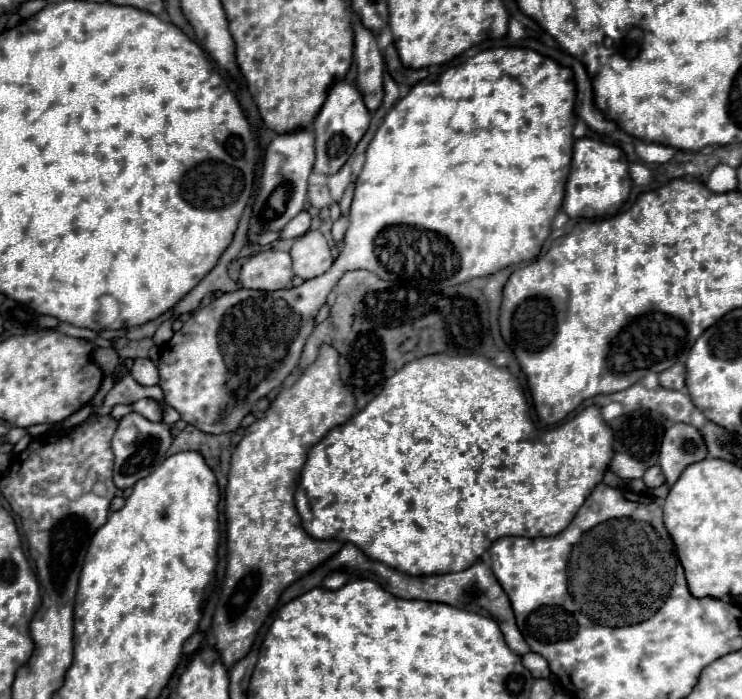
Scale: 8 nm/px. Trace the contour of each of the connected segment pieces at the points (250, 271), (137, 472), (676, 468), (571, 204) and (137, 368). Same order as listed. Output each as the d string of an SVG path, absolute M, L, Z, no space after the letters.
M260 251L252 255L240 269L240 287L276 291L290 285L294 273L290 265L290 255L284 251Z
M128 413L120 419L120 425L112 437L112 449L114 449L114 485L118 489L128 489L136 481L144 479L152 473L152 469L158 465L160 457L168 451L172 443L170 427L164 423L152 423L146 417L138 413Z
M674 423L666 429L658 463L666 477L666 485L674 485L686 465L706 459L708 451L696 427Z
M590 137L576 139L562 210L570 217L582 215L586 219L592 219L594 215L600 215L600 217L616 215L632 189L628 169L630 169L630 163L620 147L608 145L600 139L590 139Z
M136 359L130 373L140 385L158 385L158 369L150 359Z

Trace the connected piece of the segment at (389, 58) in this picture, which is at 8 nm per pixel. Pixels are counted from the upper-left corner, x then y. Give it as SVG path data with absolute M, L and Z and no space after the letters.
M394 43L384 49L384 59L386 59L386 65L388 65L390 75L392 75L398 83L414 85L414 83L418 83L418 81L422 81L422 79L428 77L428 69L418 69L418 71L414 71L414 69L404 67L404 65L400 63L400 59L398 59L398 51L396 51Z

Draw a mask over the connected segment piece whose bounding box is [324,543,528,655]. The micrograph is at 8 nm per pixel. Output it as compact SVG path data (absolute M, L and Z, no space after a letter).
M346 543L342 551L338 551L334 557L330 557L324 567L328 571L348 571L348 573L358 573L362 571L362 575L366 577L372 577L374 581L378 581L386 591L390 591L392 595L396 597L402 597L402 599L424 599L424 601L438 601L438 603L446 603L446 605L452 605L452 607L458 607L458 609L466 609L466 611L472 611L472 613L480 613L480 615L486 615L486 617L492 617L496 619L504 633L504 639L508 643L508 647L518 653L518 655L526 655L526 647L528 643L524 641L518 625L516 625L516 619L514 619L514 613L512 613L512 607L510 607L510 599L506 595L506 591L502 591L500 583L496 581L492 569L482 563L482 561L476 561L472 567L468 567L466 571L460 571L460 573L446 573L446 575L422 575L422 577L414 577L414 575L406 575L406 573L400 573L392 567L386 567L384 563L378 563L378 561L372 561L368 559L356 545L352 543Z

